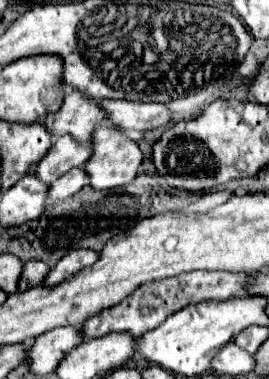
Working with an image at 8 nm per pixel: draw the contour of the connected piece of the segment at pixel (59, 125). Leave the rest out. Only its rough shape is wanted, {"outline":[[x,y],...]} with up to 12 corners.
{"outline":[[66,91],[62,107],[46,117],[54,135],[92,139],[104,119],[94,99]]}

